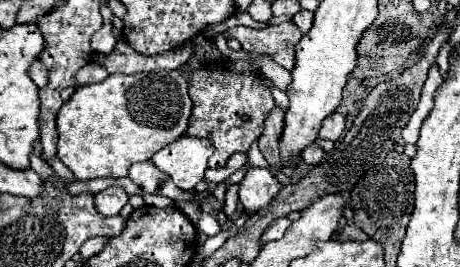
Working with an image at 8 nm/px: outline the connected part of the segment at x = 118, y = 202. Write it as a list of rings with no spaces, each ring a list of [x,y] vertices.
[[[111,186],[99,194],[95,194],[95,206],[97,212],[103,216],[115,216],[121,212],[121,208],[129,202],[129,194],[119,188],[119,186]]]

